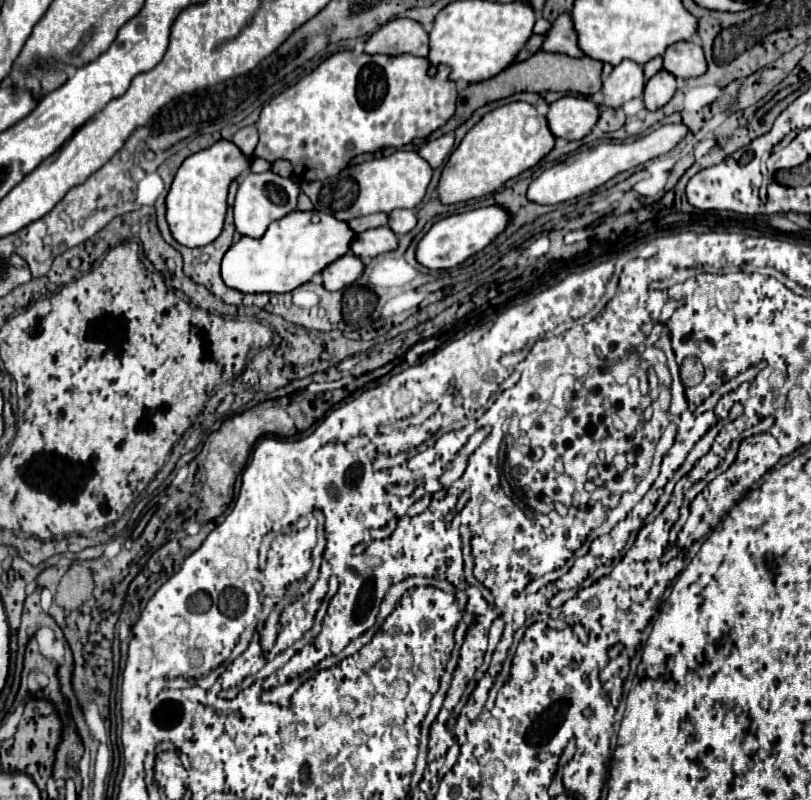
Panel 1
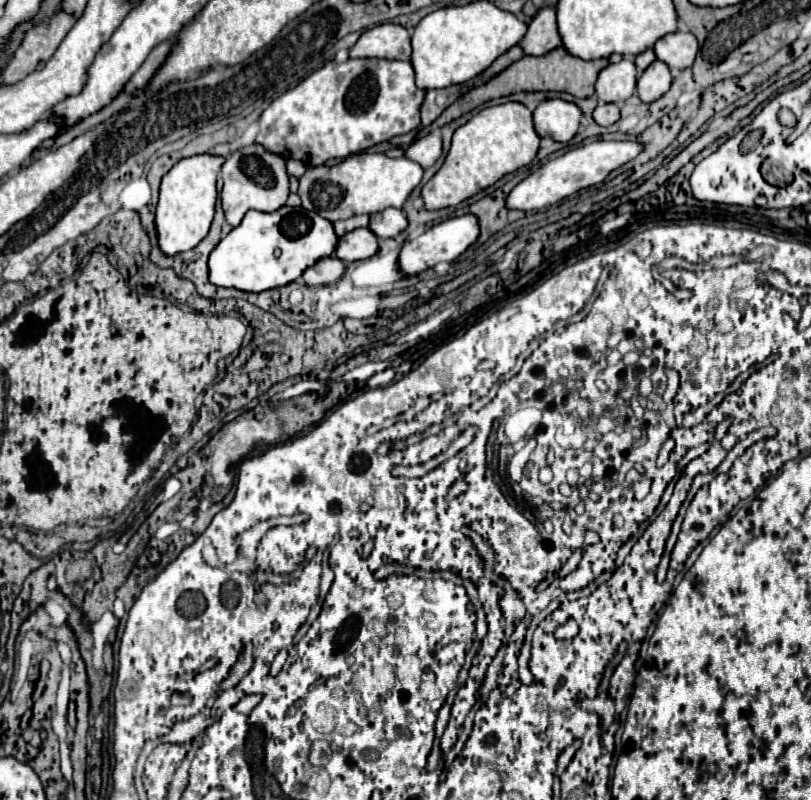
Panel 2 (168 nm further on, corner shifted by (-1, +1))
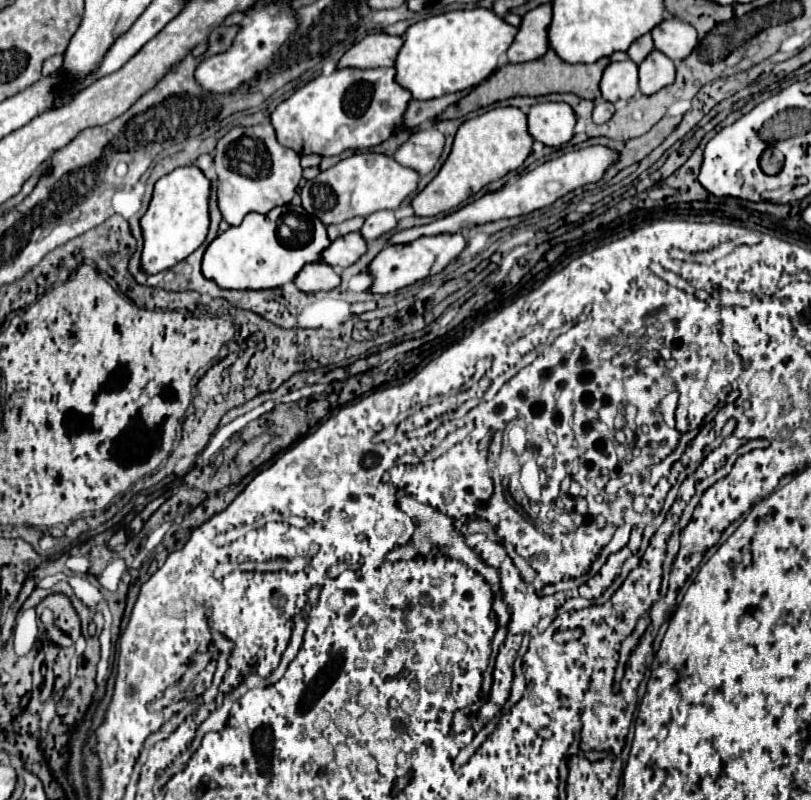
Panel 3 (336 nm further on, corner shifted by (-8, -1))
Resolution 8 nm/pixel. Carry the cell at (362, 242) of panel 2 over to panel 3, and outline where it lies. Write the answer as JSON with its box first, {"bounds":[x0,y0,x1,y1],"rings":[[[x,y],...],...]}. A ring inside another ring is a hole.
{"bounds":[323,233,367,267],"rings":[[[349,233],[343,235],[341,239],[335,239],[325,251],[323,251],[323,261],[329,263],[331,267],[349,267],[359,261],[361,255],[367,251],[367,241],[363,239],[361,233]]]}

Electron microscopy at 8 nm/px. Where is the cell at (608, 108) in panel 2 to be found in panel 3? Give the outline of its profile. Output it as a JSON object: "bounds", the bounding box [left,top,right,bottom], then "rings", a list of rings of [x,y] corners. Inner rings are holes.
{"bounds":[593,101,615,123],"rings":[[[597,101],[595,109],[593,109],[593,121],[595,123],[607,123],[613,117],[613,113],[615,113],[613,103],[609,103],[609,101]]]}

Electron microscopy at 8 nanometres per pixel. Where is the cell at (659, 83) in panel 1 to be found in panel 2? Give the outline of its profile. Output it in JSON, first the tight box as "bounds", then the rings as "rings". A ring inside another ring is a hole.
{"bounds":[636,59,672,103],"rings":[[[656,59],[638,77],[636,93],[644,103],[650,103],[650,101],[656,101],[658,97],[662,97],[670,89],[670,85],[672,85],[672,75],[670,75],[668,65],[664,61]]]}

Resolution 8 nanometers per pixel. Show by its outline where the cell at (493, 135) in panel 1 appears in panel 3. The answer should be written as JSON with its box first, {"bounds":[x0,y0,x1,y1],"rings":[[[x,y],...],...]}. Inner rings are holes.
{"bounds":[411,107,533,217],"rings":[[[495,107],[479,117],[467,119],[459,127],[451,155],[443,163],[437,177],[413,199],[411,205],[415,215],[433,217],[457,207],[485,185],[521,167],[523,161],[531,155],[531,147],[533,137],[527,129],[527,115],[517,107]]]}

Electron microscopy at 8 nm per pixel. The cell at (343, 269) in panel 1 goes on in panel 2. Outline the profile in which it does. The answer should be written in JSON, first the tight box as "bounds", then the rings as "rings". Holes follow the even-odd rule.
{"bounds":[302,257,346,287],"rings":[[[324,257],[324,259],[316,261],[310,269],[306,269],[302,273],[302,279],[310,287],[328,285],[328,283],[336,283],[344,271],[346,271],[344,261],[340,261],[338,257]]]}

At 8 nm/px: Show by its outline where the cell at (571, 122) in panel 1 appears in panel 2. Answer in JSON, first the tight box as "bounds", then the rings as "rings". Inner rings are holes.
{"bounds":[532,99,582,143],"rings":[[[546,99],[532,111],[536,133],[560,143],[568,143],[576,135],[580,117],[582,111],[574,103],[562,99]]]}

